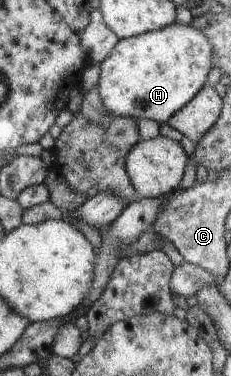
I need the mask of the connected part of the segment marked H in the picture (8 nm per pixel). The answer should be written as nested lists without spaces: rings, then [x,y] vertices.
[[[173,23],[167,25],[165,29],[157,29],[139,36],[121,39],[111,53],[101,61],[101,74],[97,91],[103,99],[105,109],[113,117],[133,117],[138,122],[141,119],[151,119],[157,121],[159,125],[171,120],[173,115],[181,110],[207,83],[209,72],[213,68],[211,65],[213,47],[205,33],[197,31],[191,25],[183,23]]]

